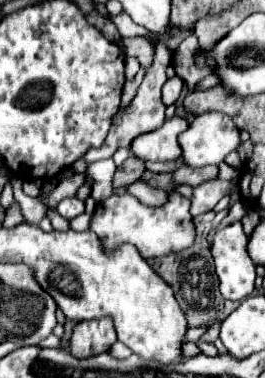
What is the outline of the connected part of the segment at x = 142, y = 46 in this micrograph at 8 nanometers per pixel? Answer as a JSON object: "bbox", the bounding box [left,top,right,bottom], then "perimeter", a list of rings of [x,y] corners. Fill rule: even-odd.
{"bbox":[119,37,154,67],"perimeter":[[[144,37],[121,39],[119,46],[123,52],[124,46],[130,46],[130,54],[138,59],[141,67],[147,67],[147,65],[151,65],[153,61],[154,47]]]}

